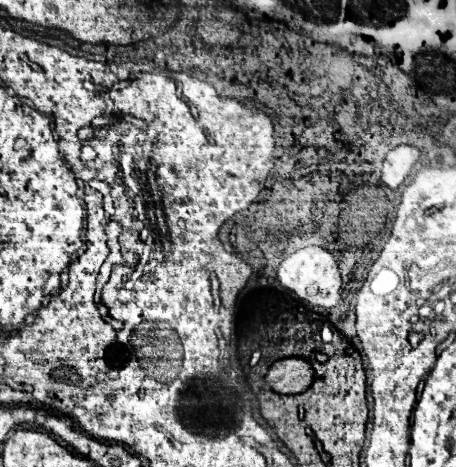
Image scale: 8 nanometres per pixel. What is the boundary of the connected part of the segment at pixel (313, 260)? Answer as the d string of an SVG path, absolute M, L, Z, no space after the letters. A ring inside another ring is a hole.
M308 246L304 250L298 250L290 256L286 256L278 268L278 280L284 288L292 290L298 298L322 306L322 308L334 308L340 302L342 292L342 278L338 270L336 258L322 246Z

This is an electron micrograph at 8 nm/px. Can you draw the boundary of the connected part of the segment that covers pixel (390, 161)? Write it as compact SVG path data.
M410 144L396 146L388 152L382 166L382 182L390 188L402 186L402 182L410 176L414 164L420 160L420 150Z

